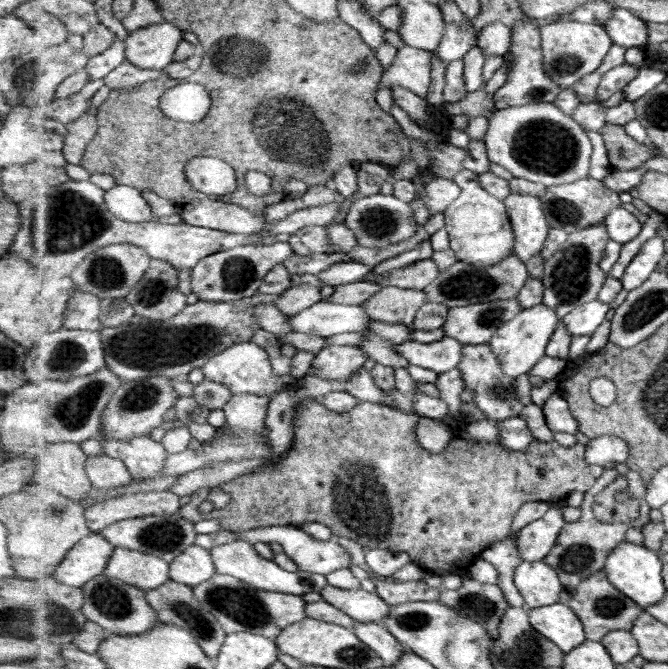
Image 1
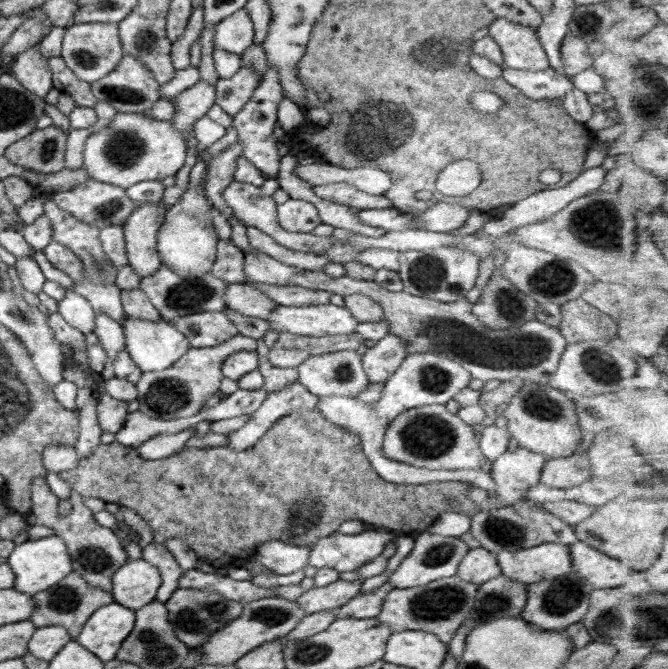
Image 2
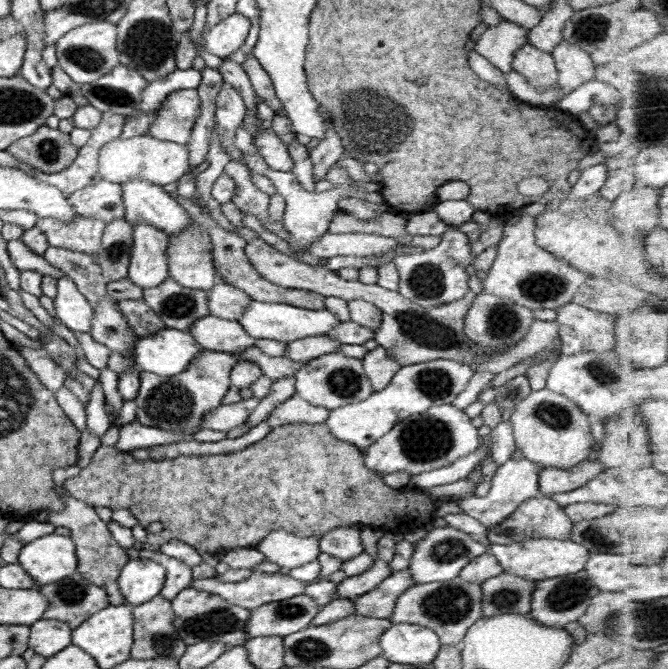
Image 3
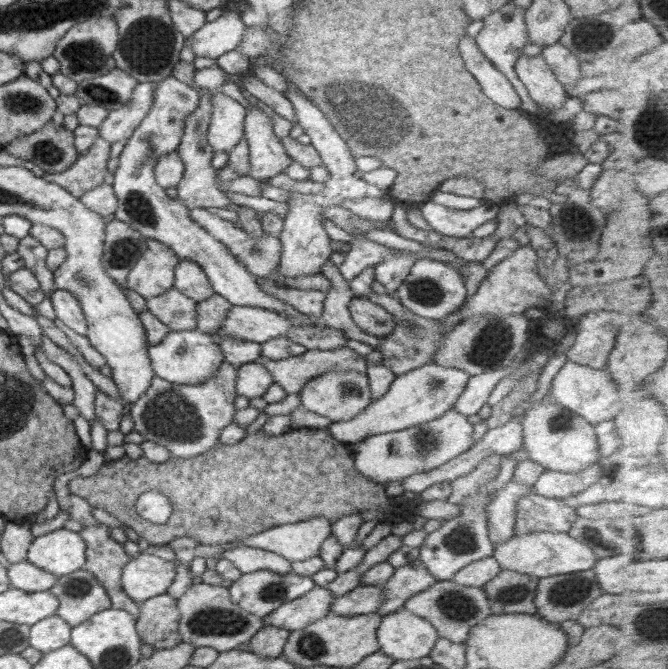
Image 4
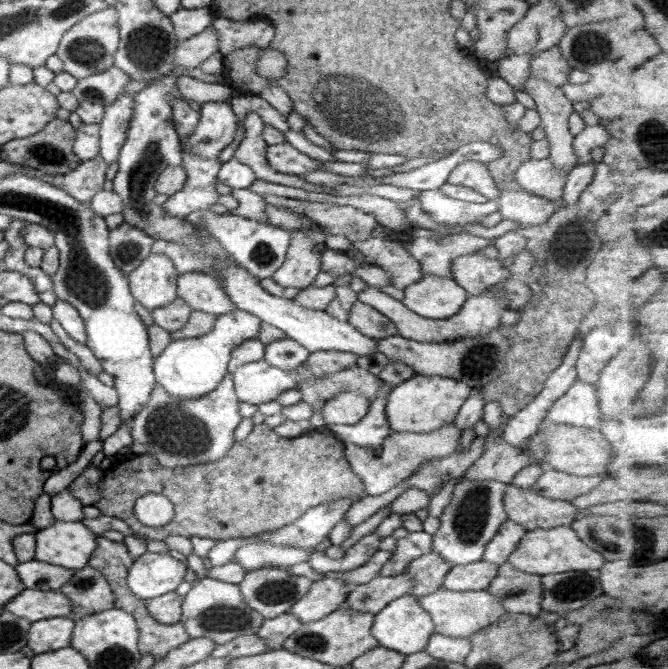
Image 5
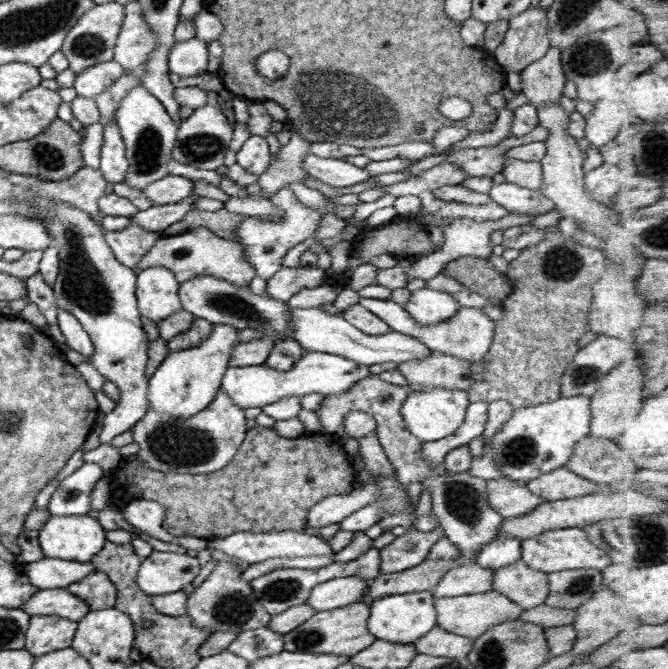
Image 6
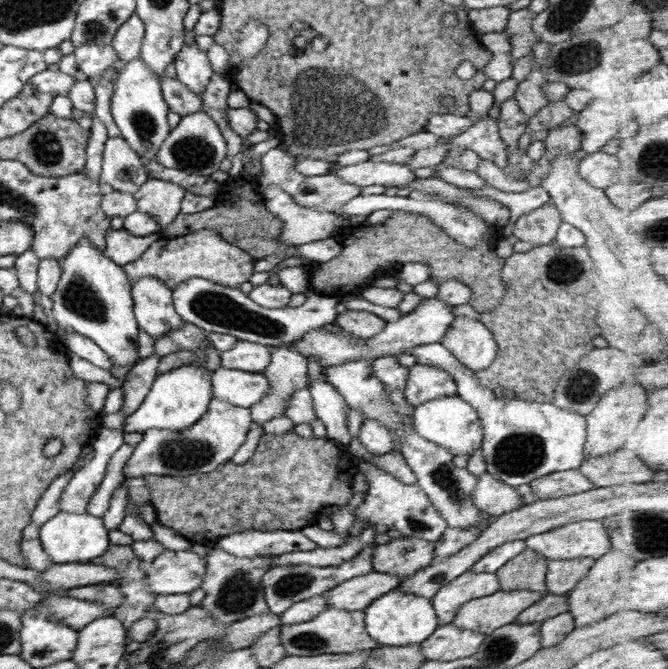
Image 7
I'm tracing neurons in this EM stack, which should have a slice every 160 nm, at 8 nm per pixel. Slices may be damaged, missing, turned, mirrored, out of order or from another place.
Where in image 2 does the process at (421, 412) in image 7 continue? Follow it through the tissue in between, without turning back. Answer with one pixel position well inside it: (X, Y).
(423, 379)

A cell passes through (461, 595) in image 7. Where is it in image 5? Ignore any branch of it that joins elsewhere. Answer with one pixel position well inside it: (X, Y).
(475, 577)

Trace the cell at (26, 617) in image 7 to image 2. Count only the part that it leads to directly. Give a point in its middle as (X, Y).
(47, 641)

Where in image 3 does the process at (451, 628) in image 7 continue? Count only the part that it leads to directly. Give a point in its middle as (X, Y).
(448, 664)

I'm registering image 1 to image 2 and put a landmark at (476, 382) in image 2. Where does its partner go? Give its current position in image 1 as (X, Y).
(191, 382)

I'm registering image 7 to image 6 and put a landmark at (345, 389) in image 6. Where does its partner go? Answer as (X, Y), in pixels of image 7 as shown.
(348, 387)

